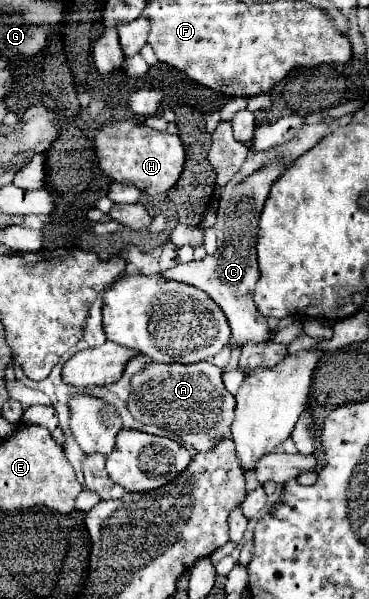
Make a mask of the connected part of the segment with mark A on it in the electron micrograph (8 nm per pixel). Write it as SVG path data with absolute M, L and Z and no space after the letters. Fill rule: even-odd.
M209 362L197 364L147 364L129 384L127 408L143 424L169 430L195 452L209 450L221 436L229 436L235 398L225 390L221 370Z

